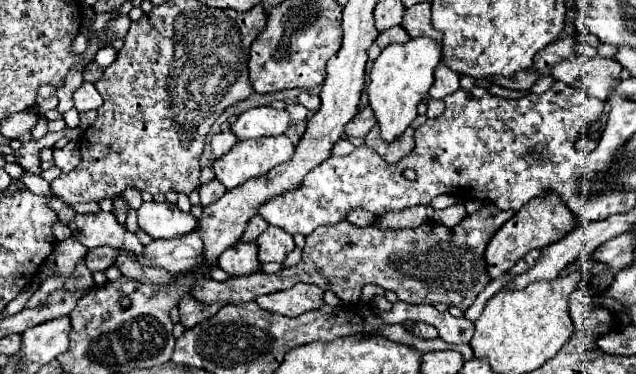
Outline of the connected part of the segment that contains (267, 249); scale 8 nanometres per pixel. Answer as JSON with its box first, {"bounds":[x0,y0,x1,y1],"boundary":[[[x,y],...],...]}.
{"bounds":[257,225,295,263],"boundary":[[[269,225],[265,233],[257,239],[257,247],[259,247],[261,263],[269,263],[269,261],[283,263],[283,259],[293,251],[295,245],[293,245],[293,235],[289,235],[281,227]]]}

